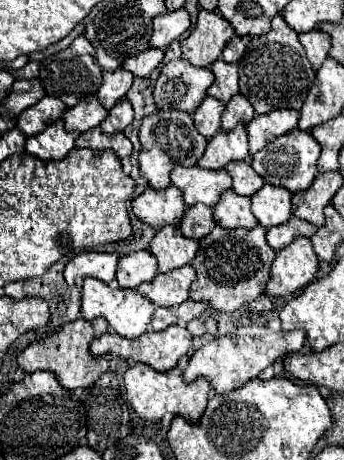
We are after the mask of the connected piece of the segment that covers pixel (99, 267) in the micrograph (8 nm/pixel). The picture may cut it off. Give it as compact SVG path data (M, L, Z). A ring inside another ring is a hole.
M81 252L65 266L65 280L73 286L77 276L93 276L109 284L115 280L117 260L117 252Z

